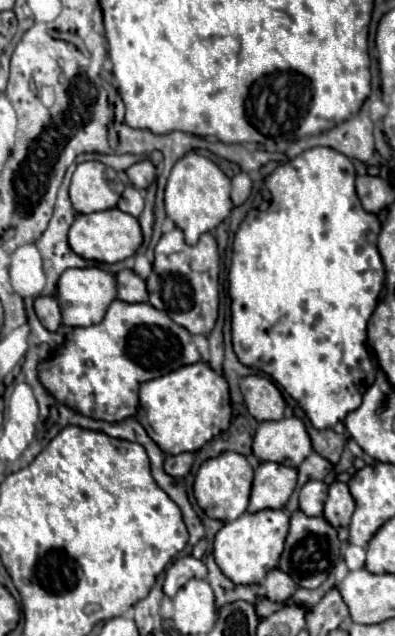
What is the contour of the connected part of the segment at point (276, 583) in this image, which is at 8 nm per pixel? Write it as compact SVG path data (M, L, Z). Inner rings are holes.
M279 568L271 570L265 576L265 584L263 586L265 586L265 596L271 602L279 602L279 604L287 602L293 596L293 592L297 590L297 584L293 584L291 576L285 574L285 572L281 572Z

